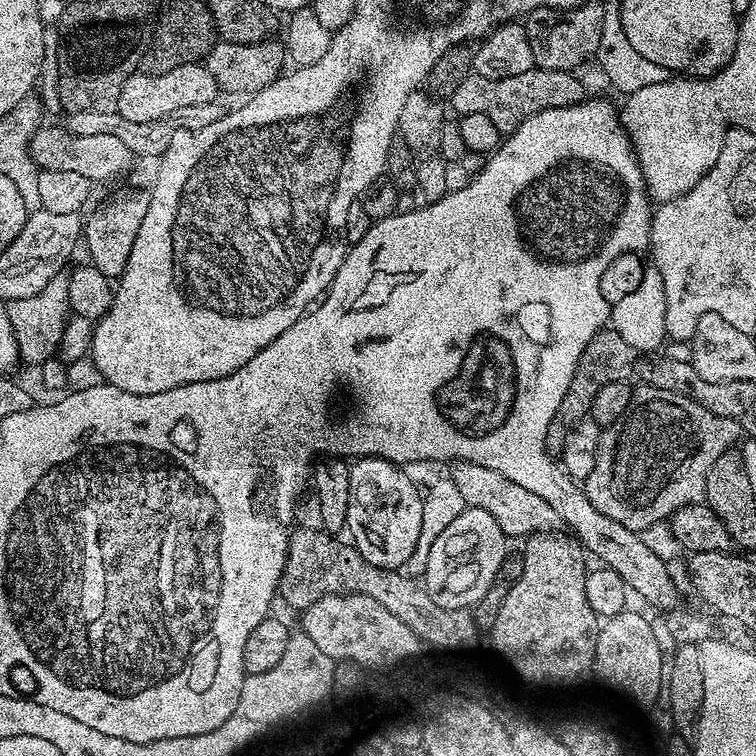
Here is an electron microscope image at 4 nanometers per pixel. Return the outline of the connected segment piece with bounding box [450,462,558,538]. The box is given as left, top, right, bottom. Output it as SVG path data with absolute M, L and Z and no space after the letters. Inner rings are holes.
M460 462L453 468L456 469L450 472L450 478L462 493L465 505L486 510L486 514L490 514L490 518L494 518L494 522L502 526L505 536L528 538L535 533L547 532L557 527L558 518L554 510L550 510L550 506L546 506L546 502L542 502L542 498L538 498L532 488L518 486L518 482L510 482L498 470L490 470L486 466Z

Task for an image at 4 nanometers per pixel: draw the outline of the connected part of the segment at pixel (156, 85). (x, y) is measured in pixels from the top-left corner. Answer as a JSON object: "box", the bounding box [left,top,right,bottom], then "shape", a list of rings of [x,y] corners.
{"box":[115,64,218,122],"shape":[[[187,64],[177,66],[175,70],[166,70],[166,74],[150,74],[138,70],[122,86],[122,94],[118,94],[118,106],[115,112],[122,114],[129,122],[154,122],[158,118],[166,118],[166,114],[174,114],[174,110],[183,110],[185,106],[203,106],[206,102],[217,102],[218,89],[214,82],[214,74],[203,64]]]}

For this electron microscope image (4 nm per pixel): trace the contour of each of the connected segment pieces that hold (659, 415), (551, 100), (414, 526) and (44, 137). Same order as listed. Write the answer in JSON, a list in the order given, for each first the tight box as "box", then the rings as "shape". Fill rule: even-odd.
[{"box":[582,384,741,533],"shape":[[[640,384],[632,393],[626,414],[601,431],[594,470],[582,481],[584,493],[606,518],[641,533],[652,524],[667,521],[682,506],[705,503],[706,474],[710,474],[710,466],[714,466],[741,436],[738,422],[722,418],[682,394],[658,390],[652,384]]]},{"box":[450,67,586,134],"shape":[[[534,67],[526,70],[526,74],[518,74],[515,78],[482,78],[471,74],[459,83],[450,97],[450,108],[456,111],[457,117],[466,114],[486,114],[486,118],[494,121],[494,126],[502,134],[513,132],[526,118],[538,114],[547,108],[569,108],[581,104],[586,99],[586,92],[580,85],[575,71],[546,70]]]},{"box":[347,456,422,569],"shape":[[[365,456],[357,459],[350,467],[350,490],[348,491],[347,535],[351,543],[374,566],[403,569],[408,563],[414,546],[418,546],[418,534],[422,534],[422,492],[407,476],[405,469],[398,464],[391,464],[377,456]]]},{"box":[29,126,134,182],"shape":[[[41,126],[29,142],[32,161],[40,170],[74,170],[82,178],[93,182],[112,180],[134,163],[132,151],[118,138],[110,134],[78,134],[69,132],[67,127],[48,128]]]}]

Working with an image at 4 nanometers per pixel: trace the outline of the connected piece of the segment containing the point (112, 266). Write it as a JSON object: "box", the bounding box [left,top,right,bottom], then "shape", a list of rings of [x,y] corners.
{"box":[83,187,152,279],"shape":[[[149,187],[144,188],[120,188],[112,193],[104,202],[100,203],[92,212],[87,216],[84,222],[83,243],[88,250],[88,260],[92,263],[100,273],[106,274],[111,279],[117,279],[121,273],[124,272],[126,262],[129,261],[131,247],[134,246],[134,241],[138,236],[138,229],[142,226],[142,220],[146,216],[147,207],[150,206],[150,198],[152,192]]]}

